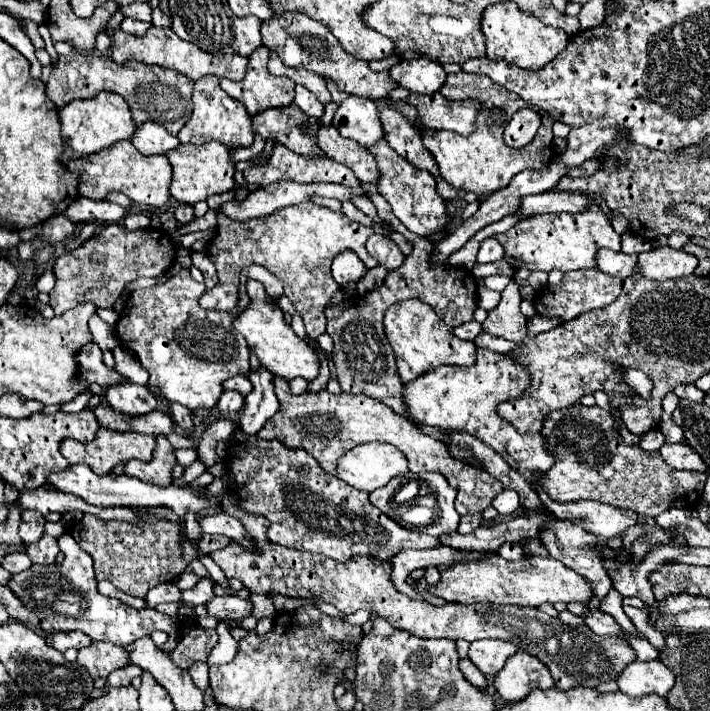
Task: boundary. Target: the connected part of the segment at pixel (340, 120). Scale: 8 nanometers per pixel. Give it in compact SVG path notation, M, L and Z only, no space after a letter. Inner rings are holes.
M347 96L339 104L333 118L333 126L339 130L343 138L351 138L359 142L363 148L385 138L375 104L359 96Z

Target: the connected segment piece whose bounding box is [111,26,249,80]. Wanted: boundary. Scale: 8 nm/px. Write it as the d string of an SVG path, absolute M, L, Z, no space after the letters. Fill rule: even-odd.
M151 26L145 36L131 36L123 32L121 28L115 30L113 34L113 44L111 44L111 60L117 64L125 64L127 60L137 60L143 64L151 66L161 66L161 68L173 68L177 72L183 72L191 80L199 80L203 76L217 76L217 78L229 78L229 80L243 80L247 72L247 62L249 58L239 56L239 54L207 54L201 48L197 48L191 42L181 40L171 28L155 28Z

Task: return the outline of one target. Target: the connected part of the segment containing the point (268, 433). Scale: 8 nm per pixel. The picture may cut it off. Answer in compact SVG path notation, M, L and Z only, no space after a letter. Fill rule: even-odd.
M275 376L275 394L281 404L279 412L267 421L257 435L267 440L277 438L289 448L303 448L329 474L335 474L335 464L339 456L343 456L347 450L359 444L385 442L405 454L411 472L435 470L447 476L449 484L459 492L455 500L455 510L459 512L459 516L483 512L485 508L491 506L493 498L499 492L503 492L503 486L491 474L463 460L453 458L447 452L445 444L439 444L439 440L431 440L431 436L423 436L423 432L419 432L419 428L411 420L403 420L403 416L395 416L395 412L379 400L373 400L363 394L345 394L345 392L333 396L327 390L321 390L317 394L295 396L291 394L287 382L283 382L283 378L279 376Z

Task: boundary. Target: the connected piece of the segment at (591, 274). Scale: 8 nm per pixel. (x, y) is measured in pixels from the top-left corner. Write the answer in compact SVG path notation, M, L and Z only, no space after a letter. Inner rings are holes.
M597 268L567 272L557 286L549 284L535 294L535 310L543 318L559 318L559 320L567 322L567 320L573 320L573 318L589 312L589 310L605 308L605 306L613 304L617 300L617 296L621 294L621 286L623 286L623 280L603 274Z

